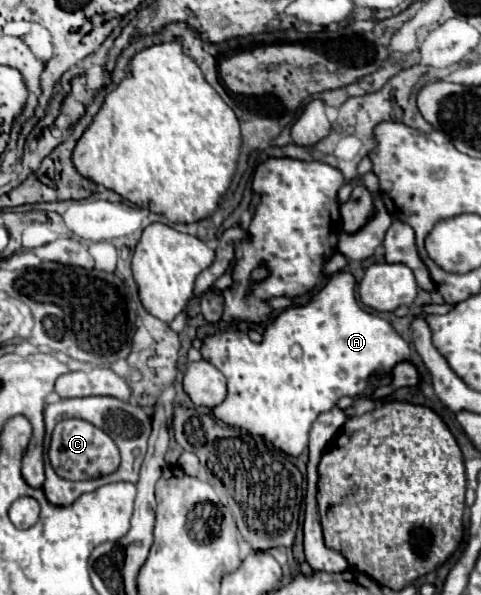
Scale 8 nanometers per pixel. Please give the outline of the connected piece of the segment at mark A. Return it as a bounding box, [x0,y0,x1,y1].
[200,271,408,457]

